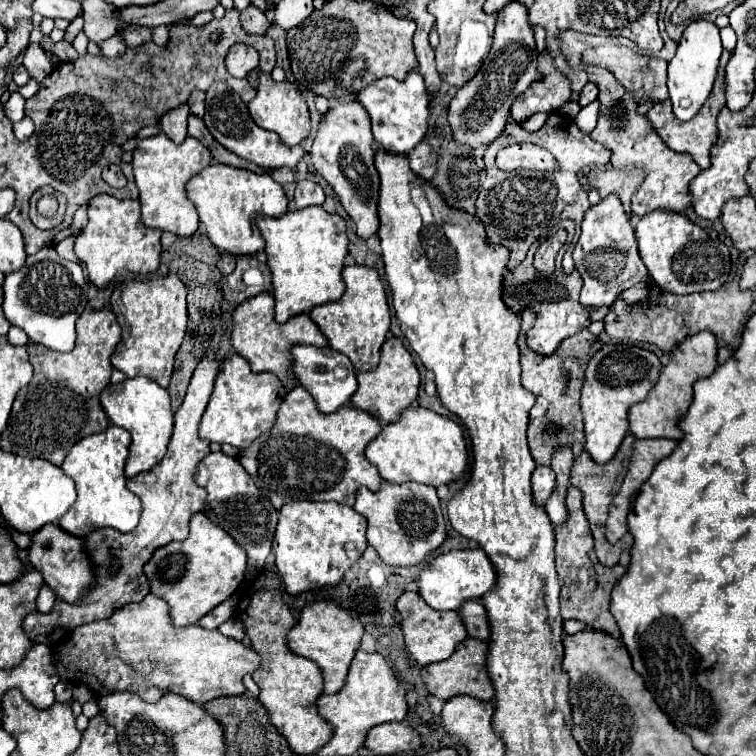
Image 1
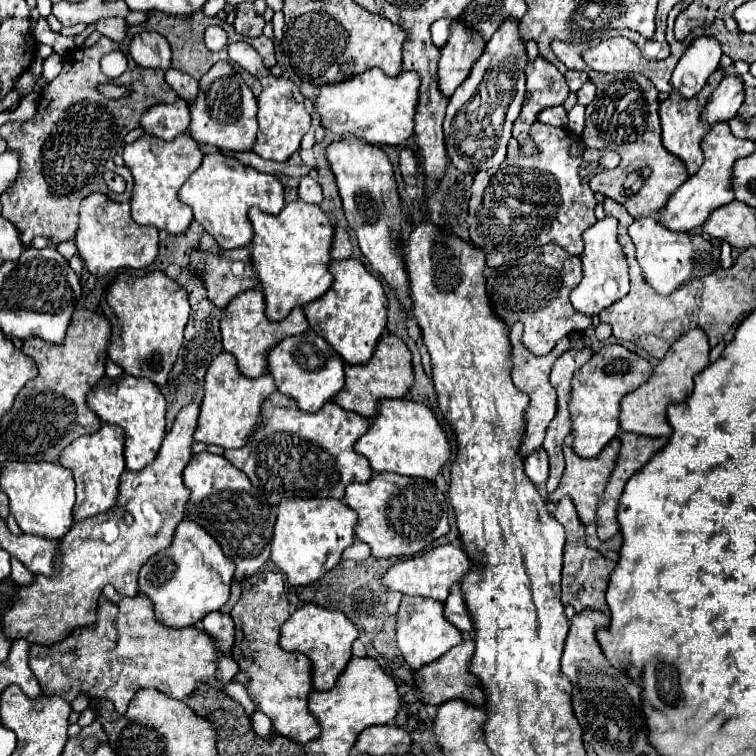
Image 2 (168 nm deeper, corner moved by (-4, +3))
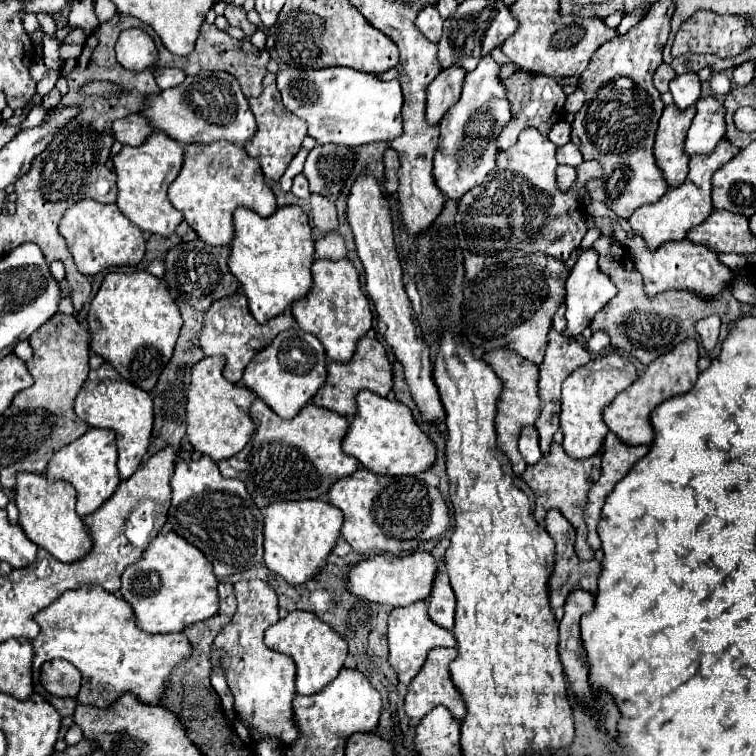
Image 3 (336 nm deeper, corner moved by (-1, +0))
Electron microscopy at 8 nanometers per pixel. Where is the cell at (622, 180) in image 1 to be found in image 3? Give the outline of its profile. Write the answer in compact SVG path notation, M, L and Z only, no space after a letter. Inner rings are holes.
M603 234L593 244L593 248L597 248L597 252L601 254L601 268L609 274L609 278L613 280L613 284L617 286L619 292L601 312L595 314L595 318L591 322L591 330L593 332L605 330L611 336L611 344L615 348L637 356L645 366L649 362L653 362L655 358L659 358L661 354L675 348L685 338L699 338L695 324L701 318L719 314L721 322L725 326L729 326L731 322L751 314L751 312L747 312L747 304L741 304L739 300L733 298L731 290L723 290L715 298L703 298L689 290L669 290L669 292L661 292L657 296L645 296L641 274L633 266L627 250L613 238L613 234ZM613 244L617 244L617 252L611 250Z

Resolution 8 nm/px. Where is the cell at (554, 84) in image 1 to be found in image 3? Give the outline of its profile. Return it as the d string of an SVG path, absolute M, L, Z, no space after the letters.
M519 70L517 74L513 74L511 78L503 80L507 90L509 90L509 100L513 102L513 122L501 132L501 138L497 138L499 150L511 148L517 142L517 136L523 128L533 126L539 130L549 130L557 120L563 118L563 104L565 104L565 94L563 88L549 76L545 74L533 74L533 72L525 72Z

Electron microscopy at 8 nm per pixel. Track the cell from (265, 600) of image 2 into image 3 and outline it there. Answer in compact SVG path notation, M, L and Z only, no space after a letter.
M243 580L235 584L237 612L215 638L213 648L221 656L213 656L213 662L221 662L227 670L227 682L235 698L235 712L247 724L251 736L261 740L275 736L287 746L299 738L293 716L296 666L291 657L265 646L265 630L279 620L279 604L273 586L265 580Z

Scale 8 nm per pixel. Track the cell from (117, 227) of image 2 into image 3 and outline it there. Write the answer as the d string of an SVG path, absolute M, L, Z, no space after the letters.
M91 198L79 200L65 212L59 224L59 232L67 240L75 264L85 276L95 276L103 270L119 266L137 266L145 256L143 232L119 212L117 204L101 204Z

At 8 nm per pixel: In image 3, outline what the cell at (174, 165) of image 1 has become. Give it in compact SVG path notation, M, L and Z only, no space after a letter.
M155 130L147 142L141 146L123 146L123 150L113 158L113 168L117 172L117 206L119 210L139 226L143 232L171 236L175 228L181 224L183 214L175 210L167 198L169 184L181 172L181 164L185 158L185 148L169 138L165 132Z

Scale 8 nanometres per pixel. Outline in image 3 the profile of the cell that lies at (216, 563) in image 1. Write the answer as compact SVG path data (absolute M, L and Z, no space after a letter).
M175 532L159 534L149 544L143 558L123 572L121 582L119 596L131 602L137 614L137 624L145 632L183 632L183 628L211 618L219 608L219 582L213 574L211 562L205 558L205 554L201 554L201 550L185 542L185 538L177 536Z

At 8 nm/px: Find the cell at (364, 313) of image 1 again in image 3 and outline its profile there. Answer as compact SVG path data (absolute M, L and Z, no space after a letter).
M347 258L337 262L315 260L311 272L315 276L315 286L305 300L293 304L293 316L305 332L311 332L321 340L329 360L347 364L355 354L357 342L373 328L373 312L369 298L361 290L359 272Z

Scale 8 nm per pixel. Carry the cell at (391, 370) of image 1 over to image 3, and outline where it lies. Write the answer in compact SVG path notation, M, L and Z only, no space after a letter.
M363 336L359 340L351 362L347 364L327 362L327 374L329 374L329 382L325 384L325 388L321 388L321 392L313 396L313 404L329 408L347 418L353 418L357 414L357 394L361 390L371 390L379 396L387 396L393 388L393 366L387 356L387 350L377 338L371 336Z

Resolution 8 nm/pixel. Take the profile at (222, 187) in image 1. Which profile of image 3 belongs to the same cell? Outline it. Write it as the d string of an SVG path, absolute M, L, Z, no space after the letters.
M213 142L213 144L191 144L185 148L185 162L181 174L169 186L169 200L171 204L183 212L187 224L199 234L201 240L209 242L211 246L229 246L235 238L233 234L233 212L239 206L245 206L259 216L271 216L277 210L277 198L271 186L265 182L257 160L249 158L241 146L233 146L231 142Z

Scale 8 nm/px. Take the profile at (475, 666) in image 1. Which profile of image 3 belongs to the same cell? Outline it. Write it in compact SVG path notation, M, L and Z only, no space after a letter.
M433 648L433 652L429 652L429 658L425 662L425 666L419 670L419 674L411 680L409 684L409 692L405 696L405 712L409 718L423 718L427 712L431 712L431 708L443 704L451 710L451 714L459 720L465 718L465 702L461 692L455 688L451 674L449 674L449 664L453 662L453 658L457 656L455 648Z

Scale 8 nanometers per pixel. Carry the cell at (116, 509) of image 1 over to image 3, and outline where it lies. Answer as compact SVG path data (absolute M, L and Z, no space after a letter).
M89 428L79 440L63 446L47 464L45 476L51 480L65 480L75 486L77 490L77 514L87 516L93 514L117 488L121 482L117 474L117 448L115 448L115 434L113 430Z

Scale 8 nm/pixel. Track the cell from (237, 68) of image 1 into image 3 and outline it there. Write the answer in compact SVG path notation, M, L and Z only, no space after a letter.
M269 72L263 78L263 94L259 98L251 98L249 104L251 104L251 110L253 110L255 118L257 118L259 130L257 130L255 138L251 138L249 144L245 144L245 150L253 160L257 160L261 164L261 170L263 170L267 180L279 182L279 178L287 170L293 156L299 152L303 138L307 136L305 120L301 120L293 112L285 110L285 106L281 102L281 94L279 94L279 90L275 86L275 76L269 74Z

